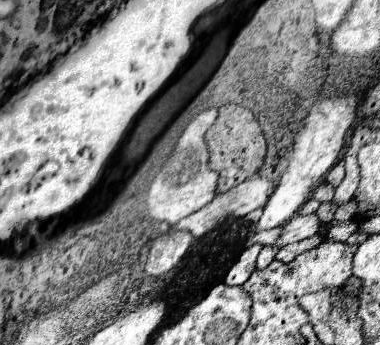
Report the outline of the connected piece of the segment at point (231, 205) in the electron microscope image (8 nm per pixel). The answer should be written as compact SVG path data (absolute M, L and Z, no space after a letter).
M259 176L249 178L243 184L231 188L229 192L217 194L205 208L183 218L171 230L187 230L195 238L201 238L207 232L215 230L219 224L223 224L227 218L243 218L249 212L263 208L271 192L273 192L271 180Z

